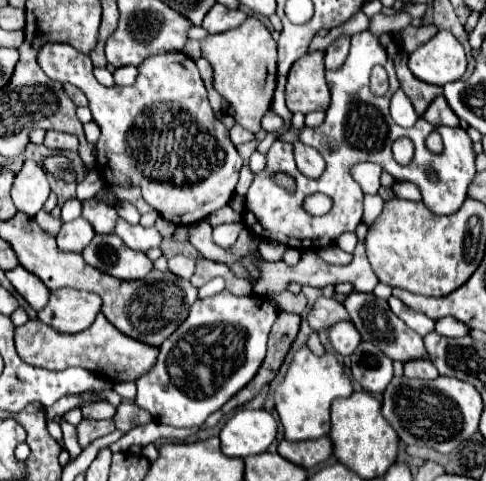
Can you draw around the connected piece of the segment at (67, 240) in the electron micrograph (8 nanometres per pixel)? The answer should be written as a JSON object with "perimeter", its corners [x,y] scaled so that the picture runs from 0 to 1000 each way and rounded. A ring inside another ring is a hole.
{"perimeter":[[[163,451],[154,459],[130,464],[117,489],[117,509],[126,522],[171,522],[191,493],[195,493],[191,472],[171,451]]]}

